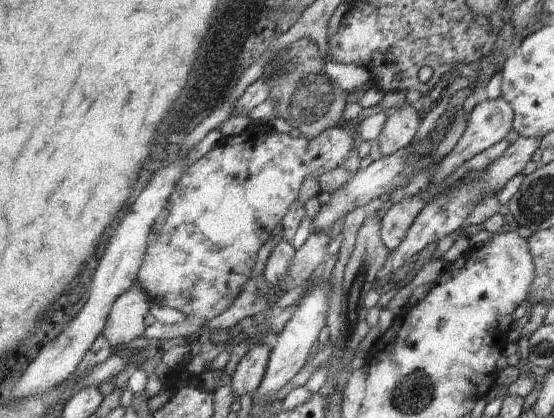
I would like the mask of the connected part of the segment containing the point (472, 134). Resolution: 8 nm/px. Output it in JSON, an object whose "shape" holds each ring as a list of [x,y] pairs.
{"shape":[[[503,96],[497,99],[484,99],[481,103],[478,103],[469,114],[464,133],[452,151],[442,158],[444,162],[439,162],[438,170],[436,170],[436,174],[430,178],[430,182],[433,184],[444,182],[444,180],[446,180],[448,176],[452,176],[464,162],[472,160],[475,156],[482,154],[485,150],[502,142],[502,140],[508,136],[508,132],[513,129],[514,119],[515,110],[509,102],[506,102]]]}

